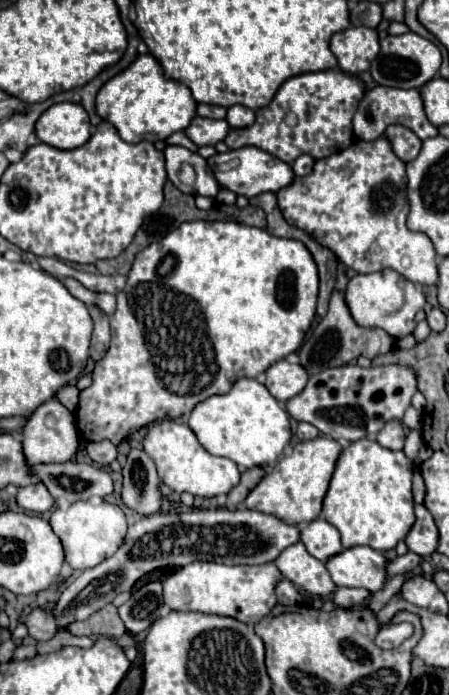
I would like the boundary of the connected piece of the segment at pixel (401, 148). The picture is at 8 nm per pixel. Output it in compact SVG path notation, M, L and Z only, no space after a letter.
M392 125L386 129L386 135L388 139L392 141L392 149L394 153L402 159L402 161L412 161L416 157L416 153L420 153L420 147L422 147L422 141L406 127L402 125Z

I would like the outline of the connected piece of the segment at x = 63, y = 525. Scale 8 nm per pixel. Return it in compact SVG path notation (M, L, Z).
M76 501L68 509L54 509L50 517L54 533L60 537L66 563L72 569L84 571L100 565L104 559L112 557L126 537L126 517L118 505L106 501Z

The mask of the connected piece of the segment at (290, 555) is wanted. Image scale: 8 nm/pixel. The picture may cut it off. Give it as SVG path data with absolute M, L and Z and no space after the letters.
M300 541L296 545L290 545L288 549L284 549L284 553L280 553L280 557L276 557L274 565L296 587L300 587L316 597L326 597L336 589L324 563L318 561L316 557L312 557Z

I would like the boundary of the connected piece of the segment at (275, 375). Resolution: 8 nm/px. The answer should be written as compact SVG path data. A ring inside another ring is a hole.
M286 359L276 361L266 369L266 389L280 403L298 395L308 381L308 373L304 373L302 365L290 365Z

